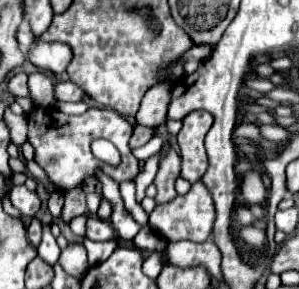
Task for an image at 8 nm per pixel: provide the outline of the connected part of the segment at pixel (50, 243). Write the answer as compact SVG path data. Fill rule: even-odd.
M44 224L41 245L37 247L37 251L39 251L39 257L43 257L47 263L57 263L57 259L59 259L59 253L61 253L61 249L59 249L59 245L57 245L57 241L55 241L55 237L53 237L53 233L51 233L50 224Z

